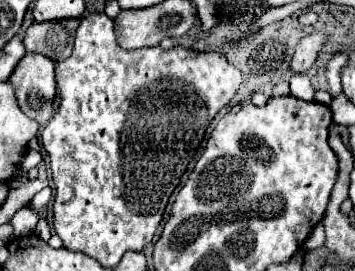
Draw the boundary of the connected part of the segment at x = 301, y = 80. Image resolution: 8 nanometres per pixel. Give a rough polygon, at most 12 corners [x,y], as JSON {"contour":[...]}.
{"contour":[[306,75],[290,79],[290,93],[294,97],[314,99],[314,87]]}

